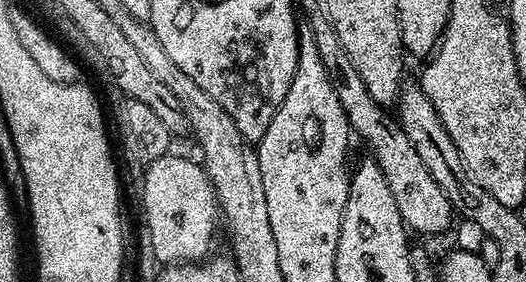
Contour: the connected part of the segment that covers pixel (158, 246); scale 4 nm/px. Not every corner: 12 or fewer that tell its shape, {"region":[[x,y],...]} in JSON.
{"region":[[199,161],[143,167],[144,222],[160,264],[203,259],[220,203]]}

